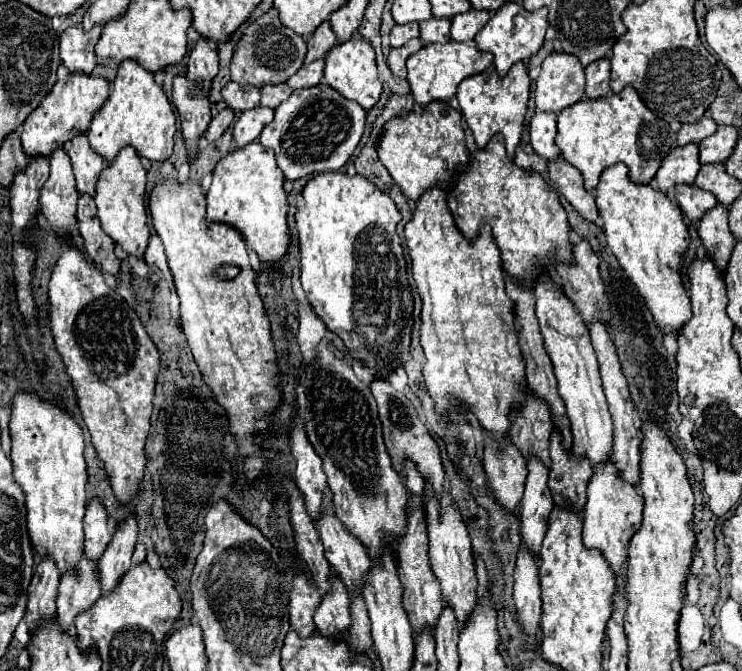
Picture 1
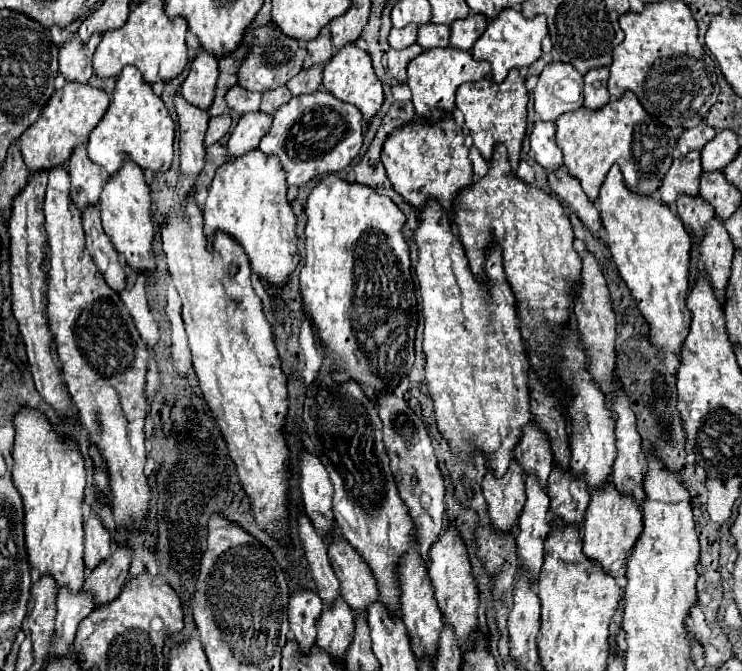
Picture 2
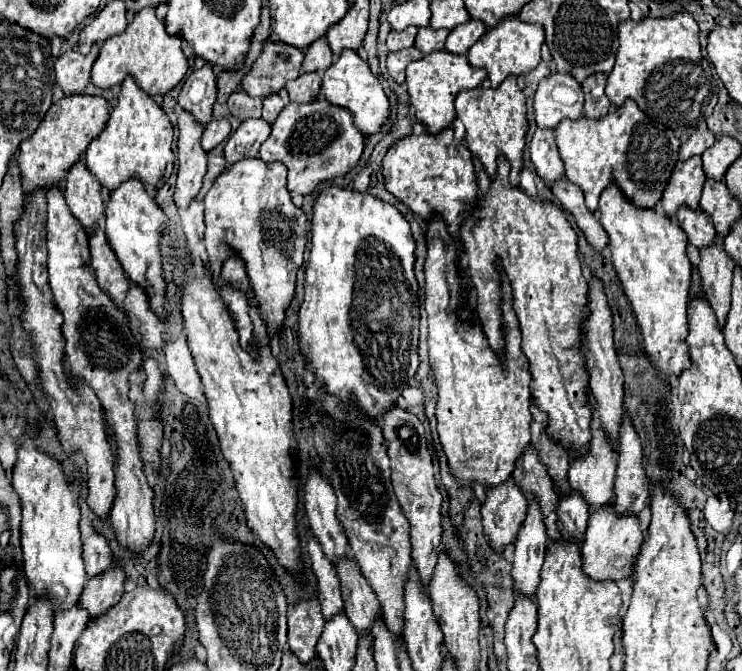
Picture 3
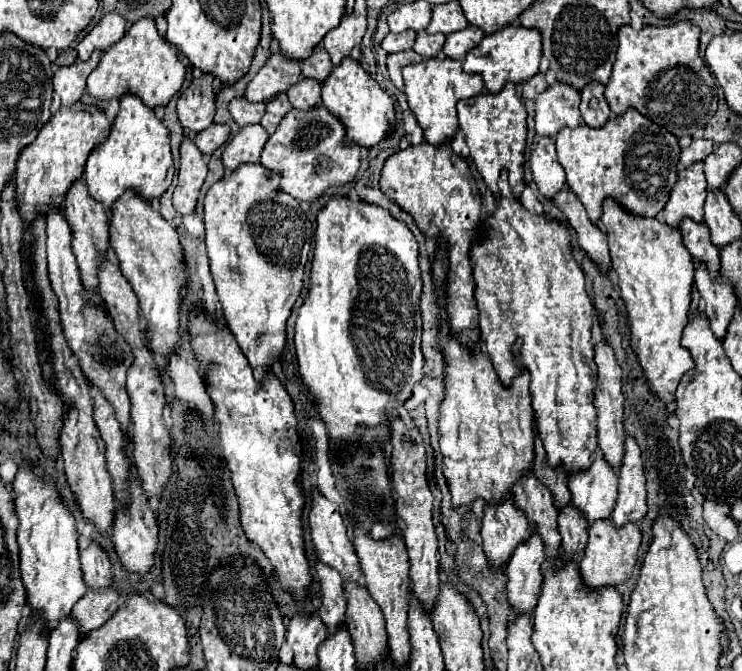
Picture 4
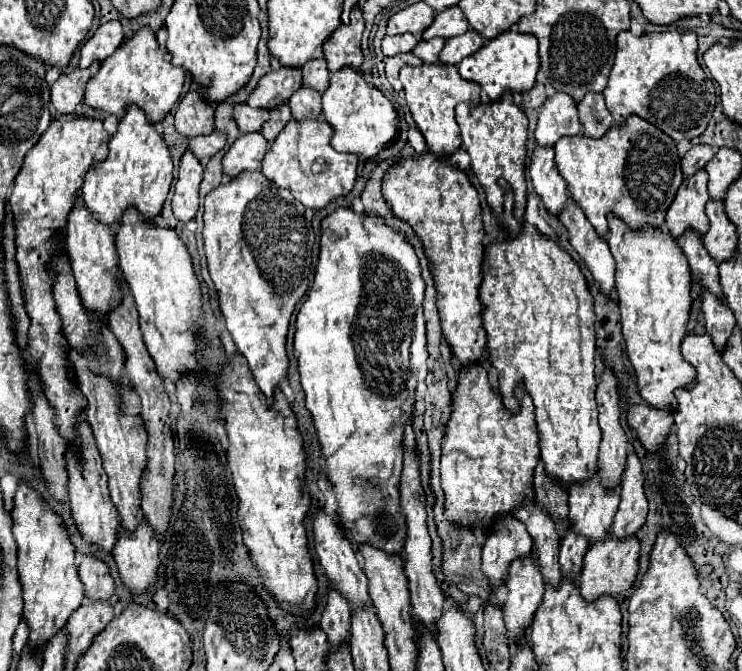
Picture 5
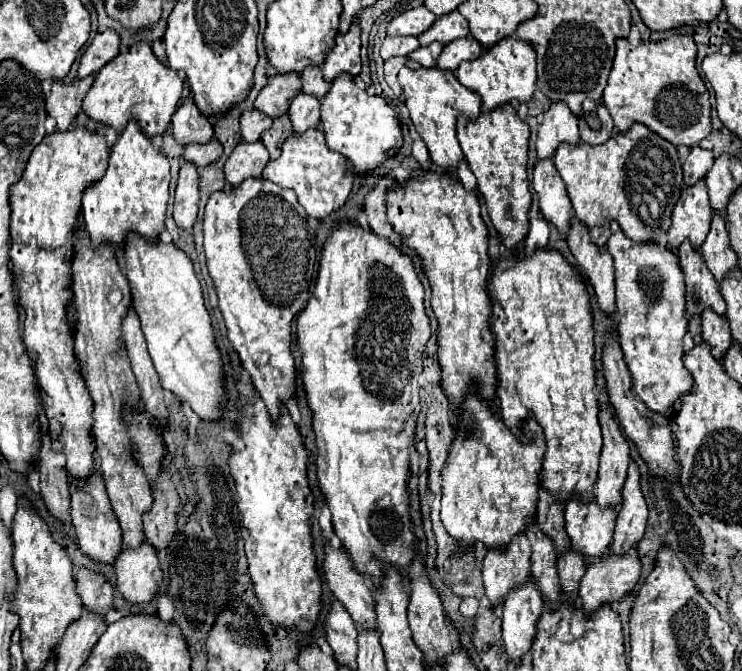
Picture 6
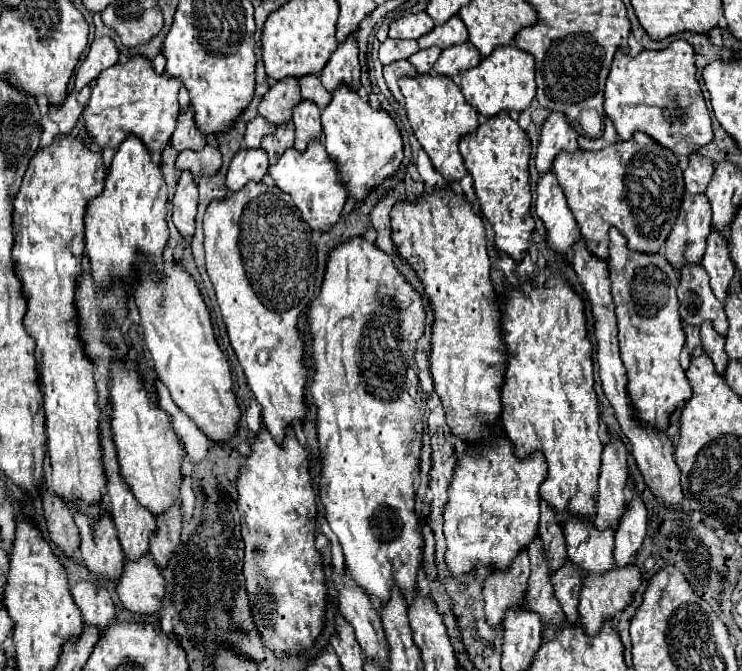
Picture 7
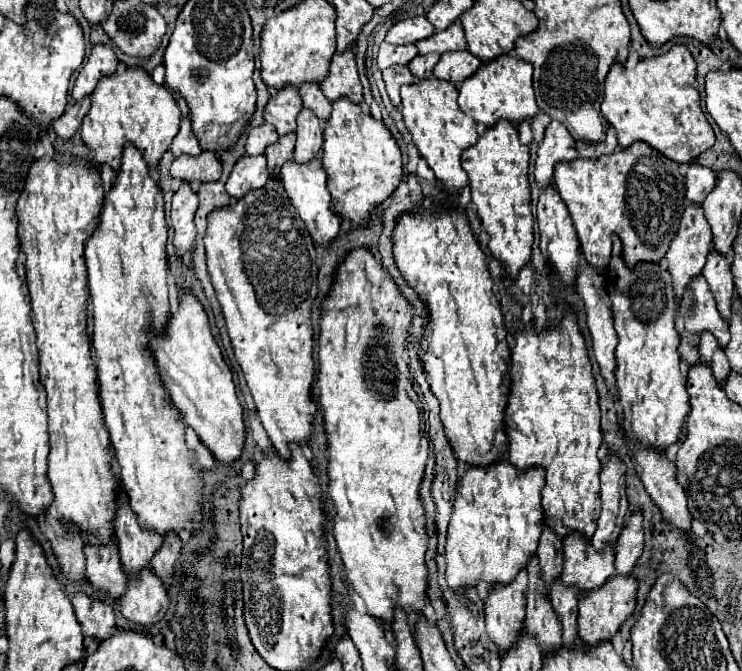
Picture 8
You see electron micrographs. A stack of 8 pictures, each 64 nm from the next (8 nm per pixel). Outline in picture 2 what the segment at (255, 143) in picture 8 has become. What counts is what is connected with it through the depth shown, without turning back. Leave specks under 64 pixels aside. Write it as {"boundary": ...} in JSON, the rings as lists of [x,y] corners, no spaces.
{"boundary":[[[242,86],[232,88],[226,94],[226,102],[228,102],[228,108],[234,110],[238,116],[244,116],[248,112],[258,112],[260,110],[260,94],[244,90]]]}

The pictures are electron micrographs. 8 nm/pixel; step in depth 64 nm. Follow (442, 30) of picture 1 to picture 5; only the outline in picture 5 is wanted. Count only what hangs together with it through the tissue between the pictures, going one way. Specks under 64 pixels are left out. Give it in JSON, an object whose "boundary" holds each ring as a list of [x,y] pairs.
{"boundary":[[[432,38],[432,40],[428,40],[428,42],[420,40],[412,54],[418,56],[418,58],[420,58],[422,62],[426,62],[426,64],[434,64],[434,62],[438,62],[438,54],[440,54],[442,48],[444,48],[444,40],[442,40],[442,38]]]}

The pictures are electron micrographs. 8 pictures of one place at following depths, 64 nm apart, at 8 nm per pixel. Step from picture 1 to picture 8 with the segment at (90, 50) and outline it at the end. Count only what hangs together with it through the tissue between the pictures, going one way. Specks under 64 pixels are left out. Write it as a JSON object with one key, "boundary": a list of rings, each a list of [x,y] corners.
{"boundary":[[[84,98],[80,102],[72,102],[66,108],[66,112],[54,120],[54,132],[58,134],[58,138],[72,140],[72,136],[78,132],[82,118],[86,116],[88,110],[90,110],[90,98]]]}

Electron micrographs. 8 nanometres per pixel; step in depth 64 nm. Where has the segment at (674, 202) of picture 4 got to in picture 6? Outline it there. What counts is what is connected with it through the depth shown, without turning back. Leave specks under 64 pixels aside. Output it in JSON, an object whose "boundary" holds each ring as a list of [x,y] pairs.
{"boundary":[[[700,180],[696,186],[684,186],[680,200],[672,212],[672,226],[668,230],[668,244],[672,252],[678,250],[682,240],[690,240],[694,250],[700,250],[704,244],[712,222],[712,208],[708,200],[706,182]]]}

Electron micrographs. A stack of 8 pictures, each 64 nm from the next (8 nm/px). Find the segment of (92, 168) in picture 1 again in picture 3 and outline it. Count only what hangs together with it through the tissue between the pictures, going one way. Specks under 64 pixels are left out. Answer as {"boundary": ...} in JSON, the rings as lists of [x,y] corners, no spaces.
{"boundary":[[[84,160],[72,166],[64,188],[64,198],[72,216],[76,216],[84,228],[86,236],[104,224],[104,200],[100,194],[100,184],[88,172]]]}

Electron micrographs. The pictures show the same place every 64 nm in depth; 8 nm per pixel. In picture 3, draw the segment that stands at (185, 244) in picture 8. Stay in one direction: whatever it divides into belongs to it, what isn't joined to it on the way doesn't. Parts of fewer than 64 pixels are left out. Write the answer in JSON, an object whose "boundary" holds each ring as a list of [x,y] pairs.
{"boundary":[[[188,112],[178,116],[178,182],[174,190],[174,204],[188,208],[202,188],[206,174],[206,152],[200,146],[202,126]]]}

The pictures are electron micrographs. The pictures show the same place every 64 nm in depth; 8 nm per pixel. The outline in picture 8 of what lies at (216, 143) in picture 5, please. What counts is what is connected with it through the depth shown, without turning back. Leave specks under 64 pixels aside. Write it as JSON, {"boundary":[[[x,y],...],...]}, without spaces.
{"boundary":[[[202,152],[200,156],[180,156],[170,166],[170,176],[182,182],[214,182],[222,174],[222,164],[214,152]]]}

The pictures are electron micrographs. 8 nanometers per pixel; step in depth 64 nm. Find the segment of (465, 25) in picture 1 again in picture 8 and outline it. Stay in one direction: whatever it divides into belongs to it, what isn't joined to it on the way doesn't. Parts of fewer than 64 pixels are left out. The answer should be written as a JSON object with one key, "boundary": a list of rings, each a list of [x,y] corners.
{"boundary":[[[468,50],[450,52],[440,56],[440,62],[434,66],[434,76],[438,80],[460,84],[462,80],[470,78],[478,70],[478,66],[480,66],[480,60]]]}

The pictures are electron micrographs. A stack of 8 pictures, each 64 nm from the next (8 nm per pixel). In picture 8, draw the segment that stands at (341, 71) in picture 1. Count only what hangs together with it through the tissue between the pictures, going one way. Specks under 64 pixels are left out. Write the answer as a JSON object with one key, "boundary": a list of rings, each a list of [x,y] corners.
{"boundary":[[[340,98],[332,104],[332,116],[324,128],[322,162],[328,174],[334,214],[348,220],[352,228],[366,226],[372,212],[390,198],[402,180],[402,154],[390,130],[386,130],[384,122],[364,116],[360,106],[348,98]]]}

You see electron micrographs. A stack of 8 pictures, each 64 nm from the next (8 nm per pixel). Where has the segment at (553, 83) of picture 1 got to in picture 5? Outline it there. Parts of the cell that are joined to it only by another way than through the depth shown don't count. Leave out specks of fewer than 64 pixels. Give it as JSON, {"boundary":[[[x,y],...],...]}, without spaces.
{"boundary":[[[554,94],[550,96],[538,116],[536,126],[536,144],[542,148],[554,146],[562,136],[576,136],[582,132],[578,122],[578,110],[574,100],[568,94]]]}

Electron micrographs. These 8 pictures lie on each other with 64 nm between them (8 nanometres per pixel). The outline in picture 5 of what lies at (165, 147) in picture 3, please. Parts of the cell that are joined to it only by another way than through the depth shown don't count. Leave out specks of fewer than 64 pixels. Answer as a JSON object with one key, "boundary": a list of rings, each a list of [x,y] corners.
{"boundary":[[[136,106],[128,108],[118,124],[118,132],[108,144],[108,156],[86,174],[82,186],[82,200],[88,212],[106,226],[118,226],[126,208],[136,208],[146,222],[154,222],[166,202],[172,184],[172,160],[164,138],[146,120],[144,112]]]}

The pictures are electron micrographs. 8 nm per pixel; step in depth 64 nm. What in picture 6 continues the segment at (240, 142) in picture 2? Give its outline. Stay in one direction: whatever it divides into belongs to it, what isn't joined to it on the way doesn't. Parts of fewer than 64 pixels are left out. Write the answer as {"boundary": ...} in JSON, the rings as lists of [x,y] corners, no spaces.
{"boundary":[[[240,142],[226,160],[224,166],[226,182],[230,186],[238,186],[246,178],[258,178],[262,176],[266,162],[268,162],[268,152],[260,142],[254,144]]]}

